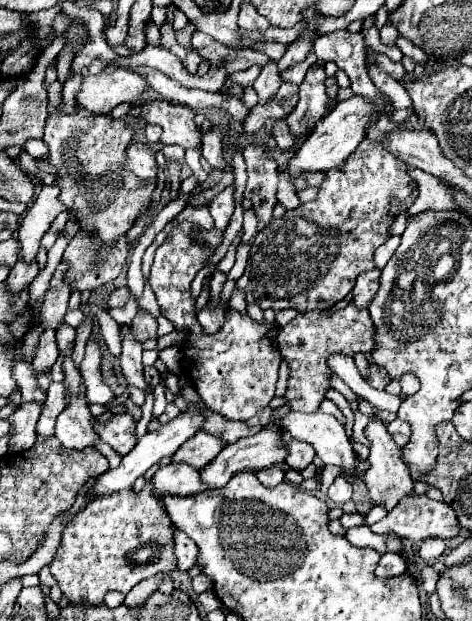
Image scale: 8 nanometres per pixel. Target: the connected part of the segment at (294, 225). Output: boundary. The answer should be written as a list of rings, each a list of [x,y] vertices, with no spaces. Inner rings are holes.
[[[365,138],[359,144],[359,150],[355,150],[355,154],[351,154],[351,158],[347,158],[347,162],[343,162],[339,168],[325,172],[327,178],[313,202],[297,206],[283,218],[273,218],[257,234],[247,258],[245,274],[235,282],[235,290],[245,292],[247,304],[257,304],[261,310],[271,308],[273,312],[279,312],[283,308],[295,308],[297,312],[325,310],[351,292],[355,278],[361,272],[375,268],[373,252],[389,238],[389,198],[403,198],[403,210],[409,208],[417,196],[415,190],[409,188],[413,180],[409,178],[403,160],[395,158],[379,142],[373,142],[369,138]]]

